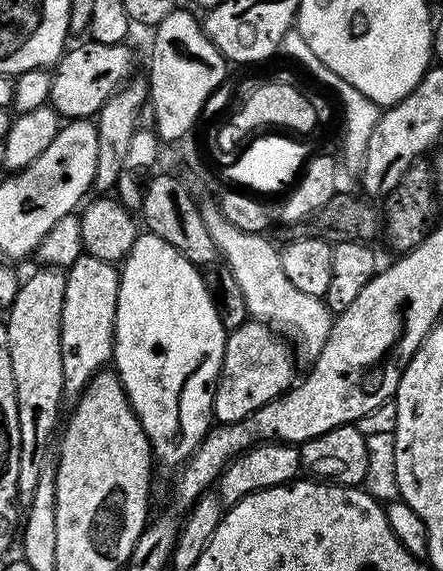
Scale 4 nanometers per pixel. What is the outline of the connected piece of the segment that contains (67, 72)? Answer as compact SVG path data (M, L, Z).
M86 40L86 45L77 43L66 48L49 78L48 104L62 119L89 119L100 109L119 86L130 76L129 53L124 44L104 45L98 41Z

